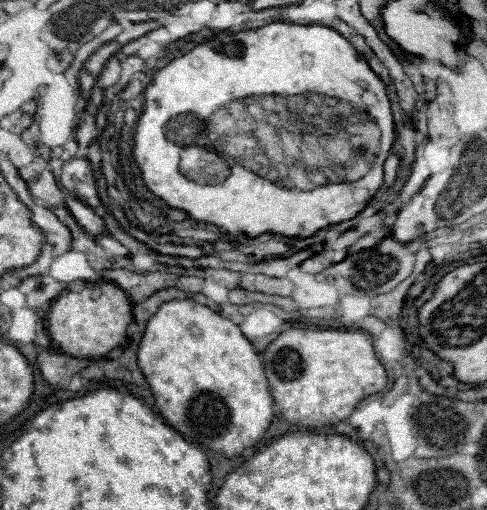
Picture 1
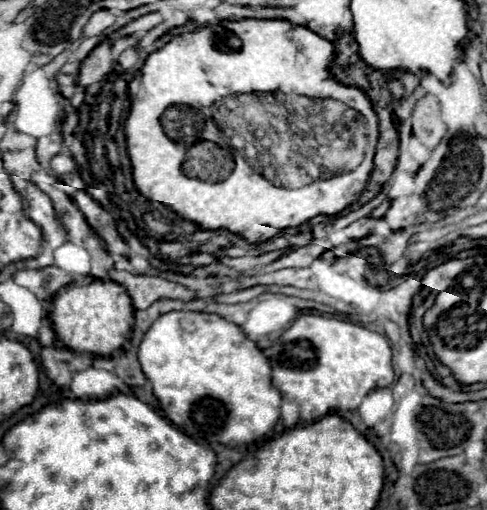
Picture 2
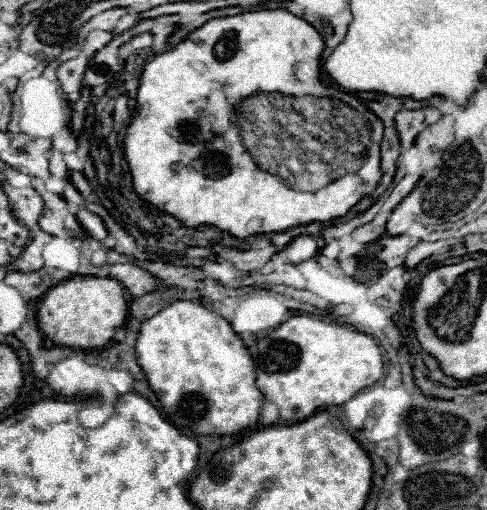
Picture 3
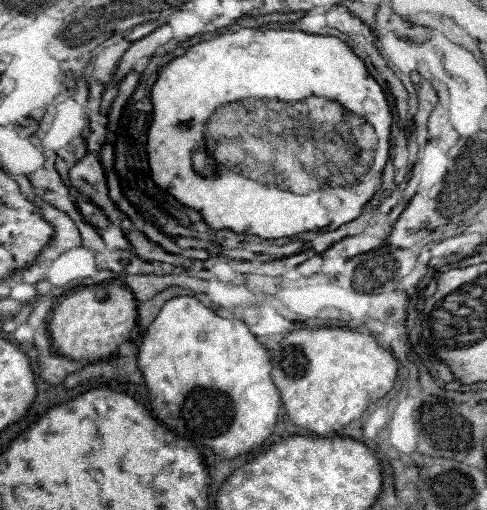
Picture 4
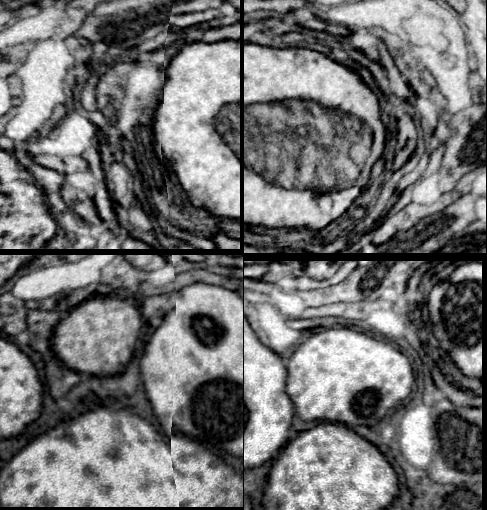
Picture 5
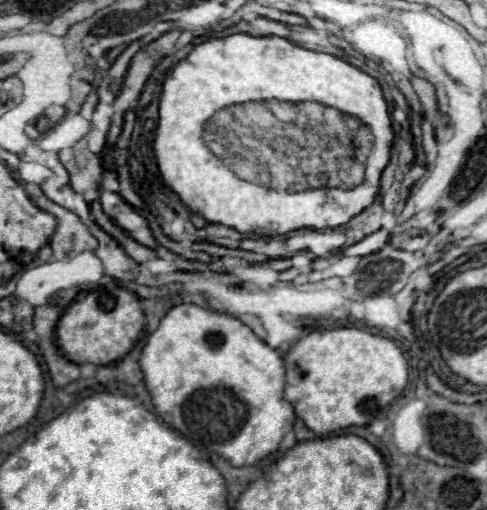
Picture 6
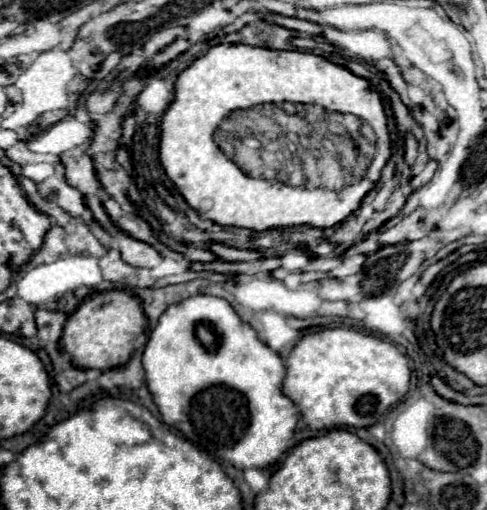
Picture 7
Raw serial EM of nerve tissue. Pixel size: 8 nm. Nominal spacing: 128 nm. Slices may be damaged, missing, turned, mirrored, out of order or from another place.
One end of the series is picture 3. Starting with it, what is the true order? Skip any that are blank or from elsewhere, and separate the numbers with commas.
3, 2, 1, 4, 6, 7, 5

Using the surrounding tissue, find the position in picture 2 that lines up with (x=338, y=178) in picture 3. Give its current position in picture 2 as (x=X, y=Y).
(x=328, y=173)

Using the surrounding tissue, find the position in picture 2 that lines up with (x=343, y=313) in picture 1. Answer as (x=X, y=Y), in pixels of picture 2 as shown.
(x=357, y=308)

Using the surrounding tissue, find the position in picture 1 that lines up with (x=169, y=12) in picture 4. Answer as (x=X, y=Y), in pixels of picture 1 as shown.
(x=167, y=19)

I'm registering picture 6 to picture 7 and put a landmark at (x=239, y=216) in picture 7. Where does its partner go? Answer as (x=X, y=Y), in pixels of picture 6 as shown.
(x=236, y=218)

